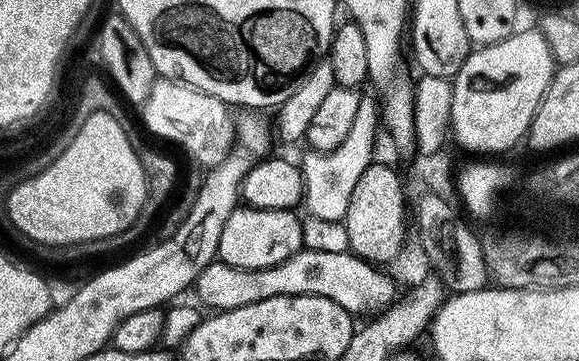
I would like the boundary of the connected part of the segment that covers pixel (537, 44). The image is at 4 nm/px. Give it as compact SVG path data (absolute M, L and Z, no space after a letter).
M537 29L515 33L498 43L470 50L453 76L449 127L451 139L477 157L497 157L526 138L549 82L555 62Z

